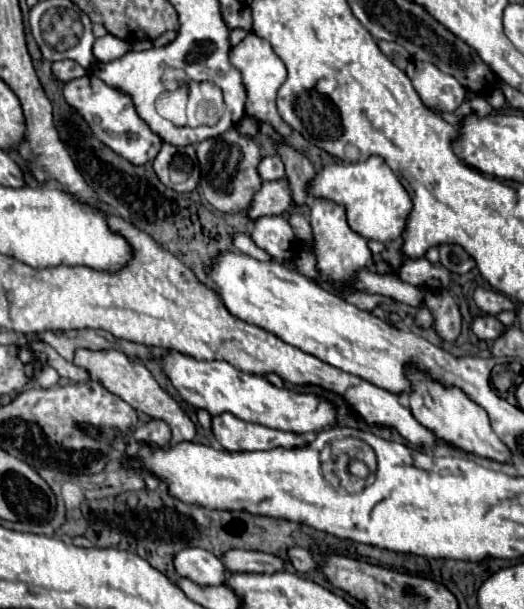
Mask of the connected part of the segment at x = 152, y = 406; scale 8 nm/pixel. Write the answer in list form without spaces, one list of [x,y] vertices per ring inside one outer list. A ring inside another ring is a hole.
[[[78,349],[72,363],[78,365],[78,367],[82,367],[84,371],[88,371],[88,375],[90,375],[92,381],[98,381],[102,387],[106,387],[110,393],[114,393],[120,399],[124,399],[136,411],[144,411],[146,415],[150,415],[154,419],[166,421],[170,425],[172,437],[174,437],[174,441],[170,443],[170,447],[174,447],[174,445],[178,445],[182,441],[192,441],[194,439],[194,435],[196,435],[194,423],[178,407],[178,403],[154,381],[154,377],[150,375],[150,371],[138,359],[130,359],[126,353],[122,353],[118,349],[108,349],[108,351]]]

